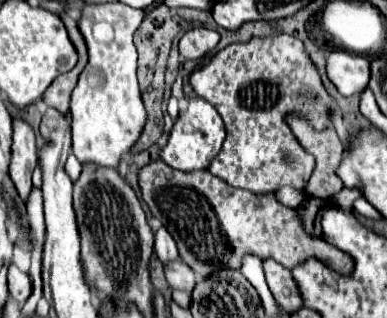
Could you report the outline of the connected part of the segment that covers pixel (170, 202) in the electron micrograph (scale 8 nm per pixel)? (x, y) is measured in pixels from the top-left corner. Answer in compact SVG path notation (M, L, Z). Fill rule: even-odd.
M160 159L140 169L138 185L144 203L174 237L180 259L192 267L198 279L206 279L214 267L240 269L242 255L246 253L258 255L260 259L272 257L280 264L287 264L290 270L308 257L322 259L344 275L354 267L354 261L346 253L336 251L336 247L326 245L320 237L306 233L298 209L284 207L274 193L254 195L244 189L234 189L214 177L208 169L180 173Z

